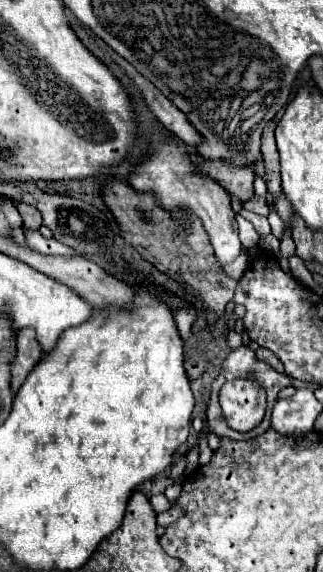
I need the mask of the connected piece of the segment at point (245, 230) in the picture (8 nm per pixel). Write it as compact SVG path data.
M237 214L237 222L239 222L239 238L241 238L241 244L243 244L245 248L257 246L257 242L259 242L259 234L255 232L253 224L247 222L247 220L245 220L243 216L239 216L239 214Z

